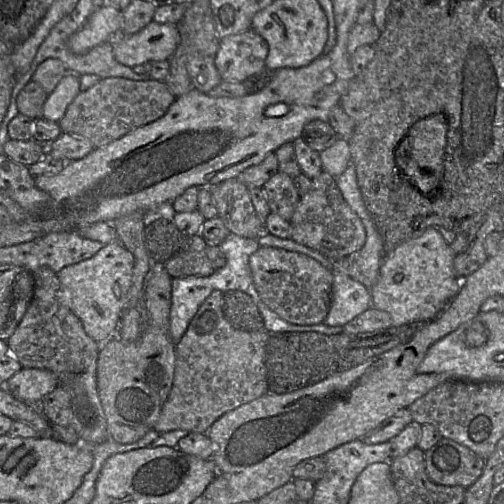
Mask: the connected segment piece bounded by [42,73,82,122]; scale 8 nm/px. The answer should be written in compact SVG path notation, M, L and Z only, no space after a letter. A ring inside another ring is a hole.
M75 73L65 76L49 93L43 106L43 117L58 122L64 116L68 105L82 91L79 77Z

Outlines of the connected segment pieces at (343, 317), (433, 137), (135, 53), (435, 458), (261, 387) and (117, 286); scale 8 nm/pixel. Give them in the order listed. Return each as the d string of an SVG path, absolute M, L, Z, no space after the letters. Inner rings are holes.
M335 274L331 306L324 323L343 327L372 306L370 290L345 274Z
M434 114L414 123L395 149L395 162L412 186L429 170L444 169L447 148L447 118Z
M150 22L145 28L129 36L123 36L114 44L117 61L134 67L144 63L168 61L180 42L177 24Z
M442 438L424 451L425 469L436 484L468 488L482 474L486 460L453 440Z
M220 291L213 292L214 295L210 295L206 300L200 305L197 312L191 319L184 335L175 344L176 362L175 362L175 372L171 391L169 393L168 399L165 402L159 420L157 421L154 429L160 433L164 433L171 430L186 430L189 432L196 433L207 433L211 425L217 421L225 413L238 408L239 406L251 402L265 394L268 394L268 379L267 379L267 340L271 336L265 330L243 330L234 327L226 318L224 312L221 309L221 304L223 303L220 297Z
M121 243L105 244L93 257L61 269L57 275L67 290L67 302L81 320L85 332L102 344L116 336L122 311L130 301L135 256Z

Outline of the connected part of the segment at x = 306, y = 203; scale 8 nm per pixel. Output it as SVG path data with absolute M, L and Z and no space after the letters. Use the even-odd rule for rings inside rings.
M323 171L309 180L310 186L305 192L299 192L298 204L289 220L292 228L290 239L319 252L329 260L344 257L361 249L366 241L365 226L345 201L335 178Z

